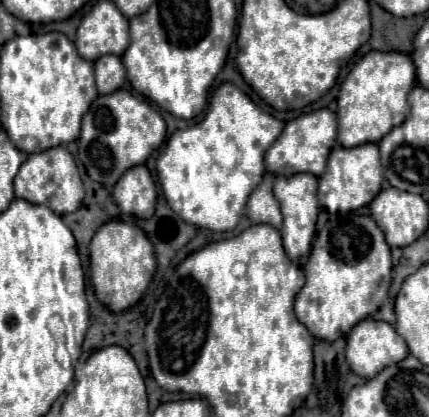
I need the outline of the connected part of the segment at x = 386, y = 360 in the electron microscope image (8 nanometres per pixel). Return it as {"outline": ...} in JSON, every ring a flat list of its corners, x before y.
{"outline":[[366,318,358,322,358,326,354,326,354,330,348,334,346,362,350,364,352,372,356,372,362,378,374,378,380,370,384,370,386,366,392,366,394,362,400,362,406,356,408,356,408,346,404,338,388,322]]}

